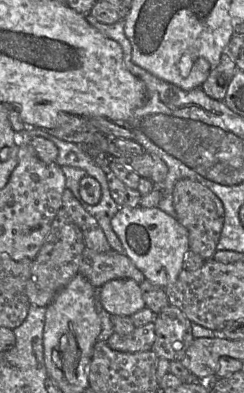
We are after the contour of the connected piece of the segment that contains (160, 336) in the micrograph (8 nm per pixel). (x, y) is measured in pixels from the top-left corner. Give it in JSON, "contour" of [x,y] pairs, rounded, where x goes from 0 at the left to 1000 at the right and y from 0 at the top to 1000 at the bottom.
{"contour":[[[693,774],[639,804],[627,893],[689,919],[742,919],[795,865],[787,824],[730,781]]]}

